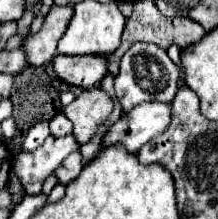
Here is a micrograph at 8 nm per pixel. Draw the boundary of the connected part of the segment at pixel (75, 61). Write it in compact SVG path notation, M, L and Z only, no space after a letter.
M57 55L53 59L53 71L69 85L95 87L107 75L107 57L103 55Z

